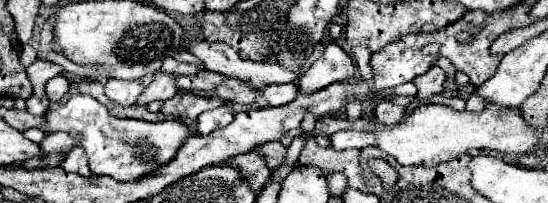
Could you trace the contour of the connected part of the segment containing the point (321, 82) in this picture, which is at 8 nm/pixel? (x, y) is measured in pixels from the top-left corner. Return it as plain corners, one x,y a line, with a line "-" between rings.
331,42
323,56
305,72
303,78
299,78
297,88
299,94
313,94
323,88
327,88
333,82
341,82
351,78
355,72
353,60
347,52
343,52
335,42

